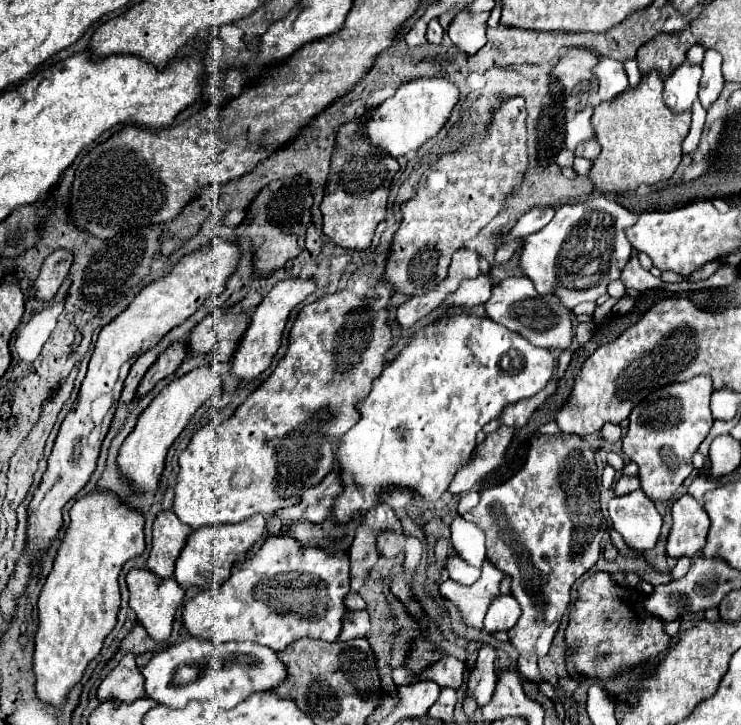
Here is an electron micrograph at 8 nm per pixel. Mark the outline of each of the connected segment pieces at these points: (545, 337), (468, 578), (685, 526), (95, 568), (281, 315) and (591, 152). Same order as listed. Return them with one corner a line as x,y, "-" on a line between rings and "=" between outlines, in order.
509,277
493,287
491,299
485,303
489,319
495,323
523,335
529,343
543,349
559,349
565,351
571,347
573,339
573,323
571,311
559,301
555,295
539,295
535,285
527,277
=
451,555
445,559
445,569
449,577
461,585
473,585
480,577
481,571
471,567
467,561
463,561
459,555
=
689,493
681,495
673,507
673,527
667,539
667,555
669,557
695,557
703,551
707,531
709,531
709,517
703,505
=
93,491
91,495
75,501
69,509
71,525
65,533
65,539
57,551
53,571
49,573
41,595
39,595
39,629
35,633
35,651
33,651
33,675
35,675
35,693
45,705
65,705
69,691
81,681
87,665
101,651
103,639
117,625
117,613
121,605
121,593
117,577
123,565
129,559
139,557
145,551
143,539
143,515
127,509
111,493
=
285,279
279,281
265,297
263,301
257,305
251,323
247,327
247,331
243,333
233,359
231,359
231,375
235,375
241,381
251,381
255,377
259,377
265,369
269,369
273,355
277,353
279,345
281,345
281,335
285,329
285,323
289,319
289,313
309,295
315,291
315,283
311,279
301,281
301,279
=
589,139
589,141
585,141
585,143
581,143
579,147
577,147
577,151
575,151
575,155
577,157
585,157
585,159
589,159
589,161
593,161
597,155
599,155
599,143
595,141
595,139

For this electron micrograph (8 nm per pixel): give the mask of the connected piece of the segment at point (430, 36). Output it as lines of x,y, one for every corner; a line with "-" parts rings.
435,19
435,21
431,21
429,27
427,27
427,41
433,43
433,45
439,45
441,39
443,39
443,29
441,29
439,21

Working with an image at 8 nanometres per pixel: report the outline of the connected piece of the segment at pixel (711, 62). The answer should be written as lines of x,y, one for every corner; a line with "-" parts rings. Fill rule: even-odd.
713,49
705,51
701,69
703,69
703,75
701,75
701,83
699,83
699,101
701,101
703,109
709,109
717,101
717,97
725,85
723,75
721,75
721,55

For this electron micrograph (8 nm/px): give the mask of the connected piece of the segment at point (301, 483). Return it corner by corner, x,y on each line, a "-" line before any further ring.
387,261
369,263
351,275
343,291
305,305
291,327
287,353
275,371
235,409
233,417
217,425
207,423
193,435
187,449
179,455
181,471
173,501
173,511
183,523
197,529
203,525
239,523
257,513
271,515
295,505
295,499
305,489
319,485
333,469
339,439
359,421
357,403
369,395
373,379
379,377
387,363
385,355
391,347
387,309
395,289
383,281
385,265

